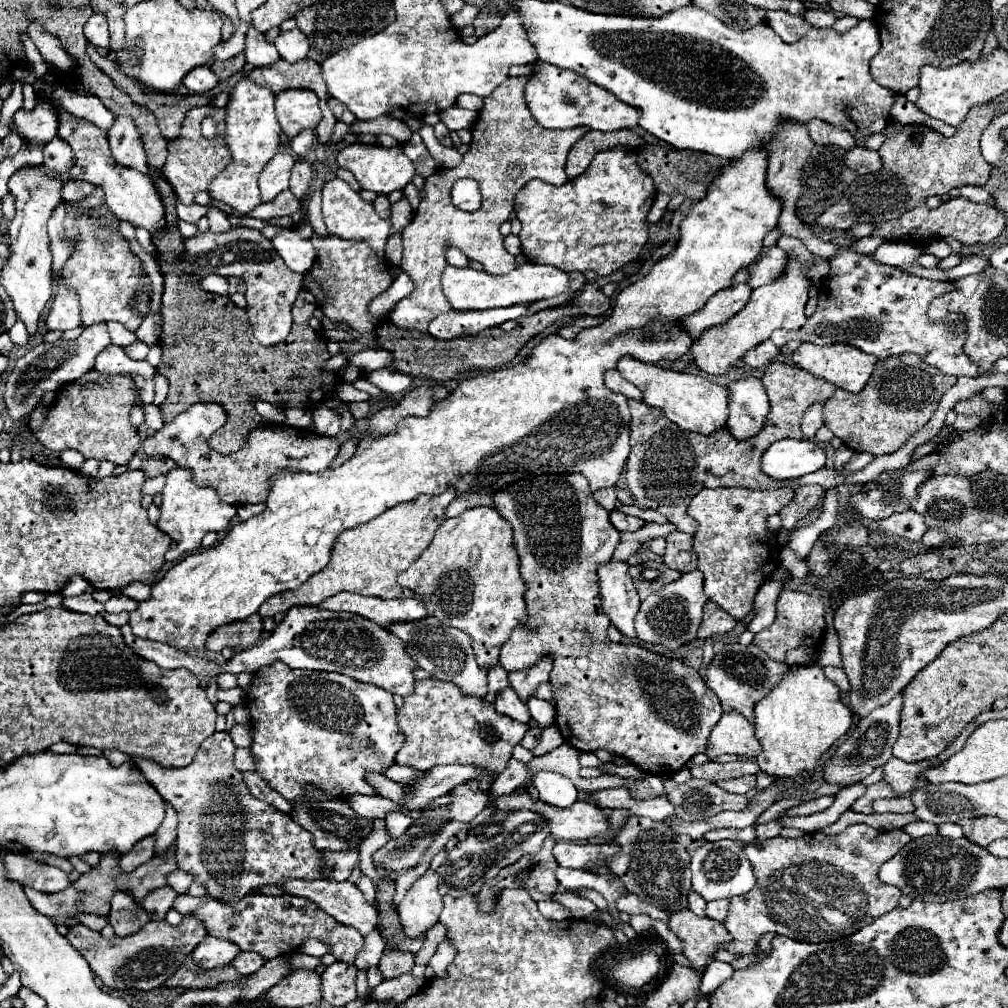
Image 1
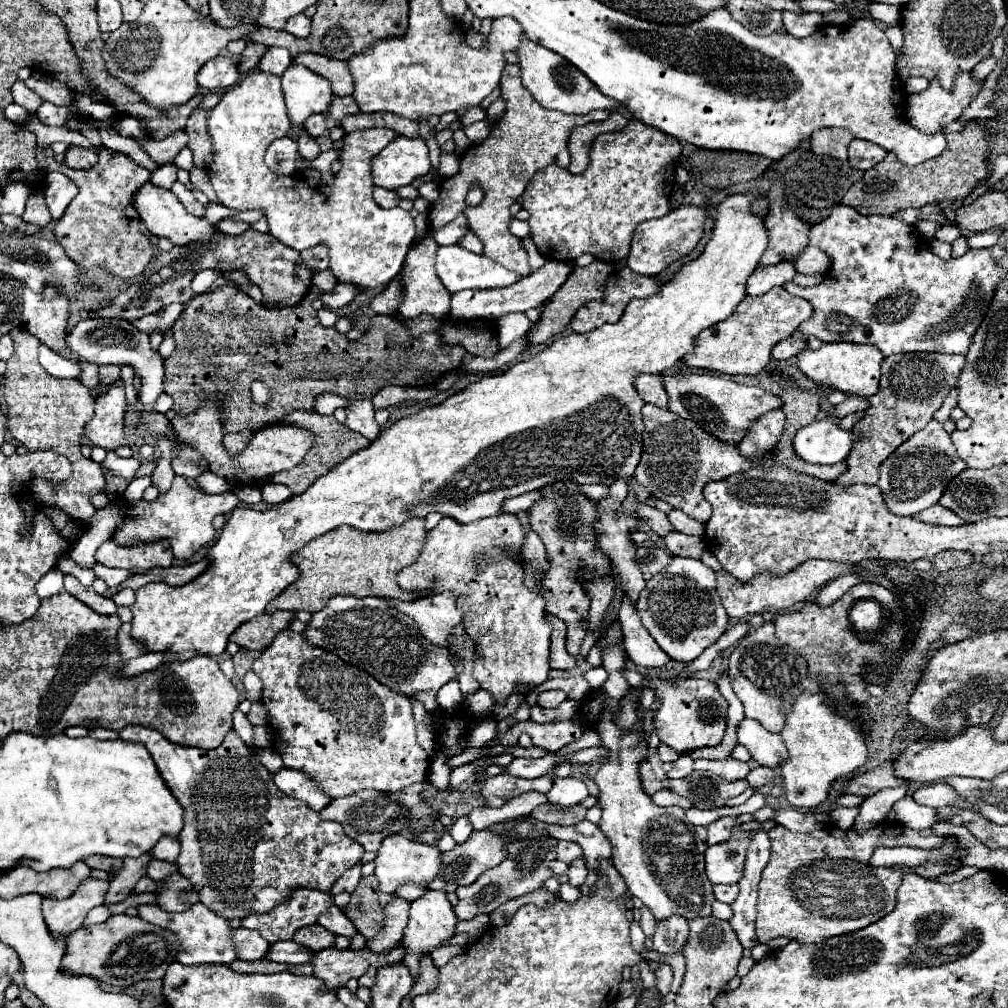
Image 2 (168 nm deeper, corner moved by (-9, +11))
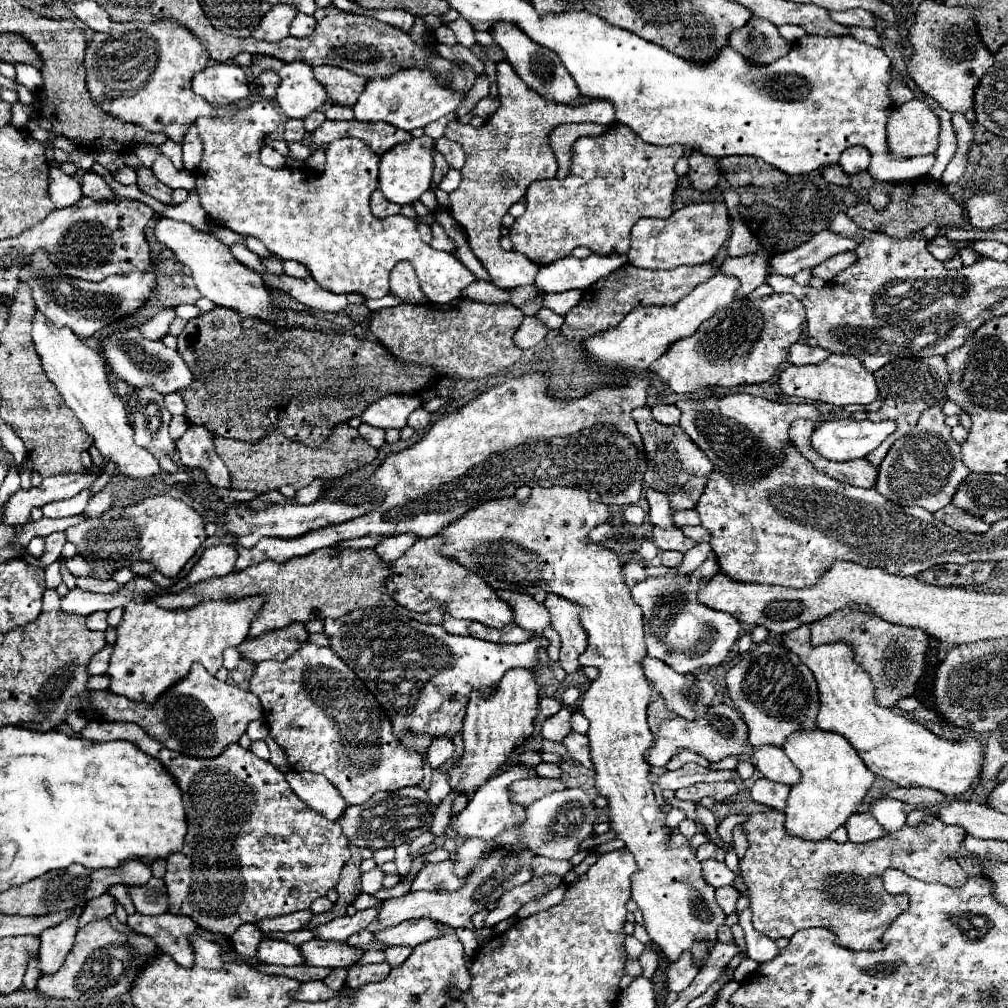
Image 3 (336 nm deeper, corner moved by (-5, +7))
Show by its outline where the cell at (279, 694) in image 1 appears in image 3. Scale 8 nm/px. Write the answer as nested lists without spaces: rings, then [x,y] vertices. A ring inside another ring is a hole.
[[[305,641],[285,661],[261,661],[249,679],[249,691],[255,693],[265,711],[265,723],[273,739],[285,751],[291,769],[323,773],[349,805],[361,805],[377,791],[397,791],[423,781],[421,755],[407,749],[393,733],[391,719],[375,701],[365,683],[329,649]]]

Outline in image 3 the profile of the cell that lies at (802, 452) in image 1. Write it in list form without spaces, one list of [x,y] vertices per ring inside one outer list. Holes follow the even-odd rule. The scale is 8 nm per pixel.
[[[839,419],[839,421],[825,421],[821,423],[811,435],[811,447],[827,461],[851,461],[861,459],[873,449],[877,449],[891,433],[895,431],[893,421],[855,421],[855,419]]]

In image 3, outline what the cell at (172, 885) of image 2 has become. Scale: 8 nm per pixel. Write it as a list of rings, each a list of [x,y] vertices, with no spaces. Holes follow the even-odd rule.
[[[151,877],[145,885],[127,885],[133,905],[143,915],[163,915],[169,911],[165,881]]]

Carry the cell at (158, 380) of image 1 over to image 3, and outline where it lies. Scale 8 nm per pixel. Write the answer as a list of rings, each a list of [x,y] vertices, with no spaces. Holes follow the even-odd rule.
[[[176,392],[165,395],[165,407],[172,415],[184,415],[185,404],[183,402],[183,399],[181,399],[181,397],[175,393]]]

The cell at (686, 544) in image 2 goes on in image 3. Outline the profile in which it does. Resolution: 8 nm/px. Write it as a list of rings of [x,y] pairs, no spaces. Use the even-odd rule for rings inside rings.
[[[663,551],[661,553],[661,563],[665,567],[679,567],[683,563],[683,553],[677,551]]]

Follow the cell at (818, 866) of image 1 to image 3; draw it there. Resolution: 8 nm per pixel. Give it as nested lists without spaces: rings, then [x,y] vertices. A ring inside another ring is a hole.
[[[755,813],[743,823],[749,833],[749,849],[741,861],[741,875],[749,887],[753,927],[769,939],[791,937],[805,927],[823,927],[835,935],[835,943],[853,949],[879,949],[891,921],[907,909],[907,897],[891,895],[883,887],[883,871],[889,867],[911,873],[913,879],[963,887],[967,873],[959,865],[967,831],[961,825],[943,825],[937,817],[927,827],[903,827],[869,843],[835,843],[831,839],[805,841],[785,831],[785,813]]]

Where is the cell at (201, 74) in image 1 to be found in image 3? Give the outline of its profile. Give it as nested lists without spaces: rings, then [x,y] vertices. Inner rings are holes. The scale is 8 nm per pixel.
[[[215,63],[193,77],[193,91],[211,105],[231,105],[249,97],[247,73],[233,63]]]

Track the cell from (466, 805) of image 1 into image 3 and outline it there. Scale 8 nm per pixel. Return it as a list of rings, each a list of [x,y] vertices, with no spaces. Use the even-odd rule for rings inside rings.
[[[521,779],[521,781],[511,783],[509,795],[511,795],[513,805],[529,807],[537,799],[559,789],[565,789],[565,783],[559,779]]]

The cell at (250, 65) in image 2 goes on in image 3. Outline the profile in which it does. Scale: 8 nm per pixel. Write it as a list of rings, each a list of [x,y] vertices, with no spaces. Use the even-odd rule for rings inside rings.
[[[253,55],[253,63],[251,63],[249,69],[251,69],[253,75],[259,75],[259,73],[263,73],[263,71],[267,71],[267,69],[279,71],[281,65],[283,65],[283,61],[273,59],[273,57],[269,57],[269,55]]]

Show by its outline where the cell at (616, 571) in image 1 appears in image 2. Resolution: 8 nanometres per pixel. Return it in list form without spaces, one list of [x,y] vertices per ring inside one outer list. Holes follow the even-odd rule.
[[[629,599],[623,601],[623,605],[621,605],[619,621],[621,621],[621,629],[623,629],[623,643],[627,655],[629,657],[631,655],[631,659],[637,665],[647,667],[647,669],[661,669],[671,663],[667,653],[663,653],[663,649],[641,625],[641,619],[639,619],[637,611],[631,607]]]

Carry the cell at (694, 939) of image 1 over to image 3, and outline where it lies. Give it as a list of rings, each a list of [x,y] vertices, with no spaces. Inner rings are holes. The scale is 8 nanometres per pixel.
[[[695,941],[693,947],[691,947],[691,953],[693,953],[693,961],[697,965],[697,969],[703,969],[705,963],[707,963],[707,957],[709,957],[709,949],[707,949],[707,941]]]

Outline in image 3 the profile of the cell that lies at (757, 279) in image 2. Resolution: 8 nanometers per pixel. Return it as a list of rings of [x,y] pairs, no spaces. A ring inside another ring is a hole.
[[[821,231],[813,235],[809,243],[775,255],[769,263],[769,275],[793,277],[801,269],[811,269],[819,261],[825,261],[831,255],[845,253],[851,249],[855,249],[855,241],[845,237],[835,237],[835,233],[831,231]]]

